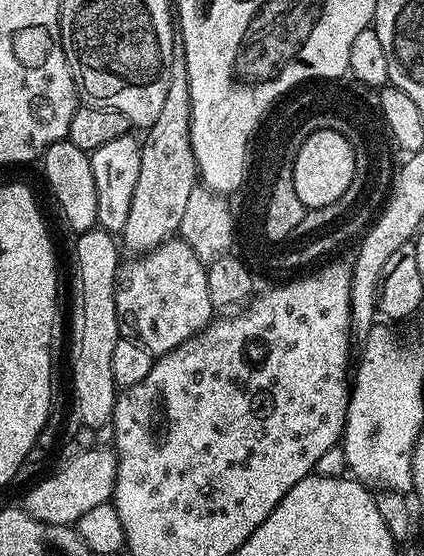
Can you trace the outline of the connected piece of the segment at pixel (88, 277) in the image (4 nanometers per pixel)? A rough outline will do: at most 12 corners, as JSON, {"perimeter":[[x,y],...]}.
{"perimeter":[[97,227],[74,241],[70,381],[74,413],[111,424],[119,388],[114,282],[119,242]]}

